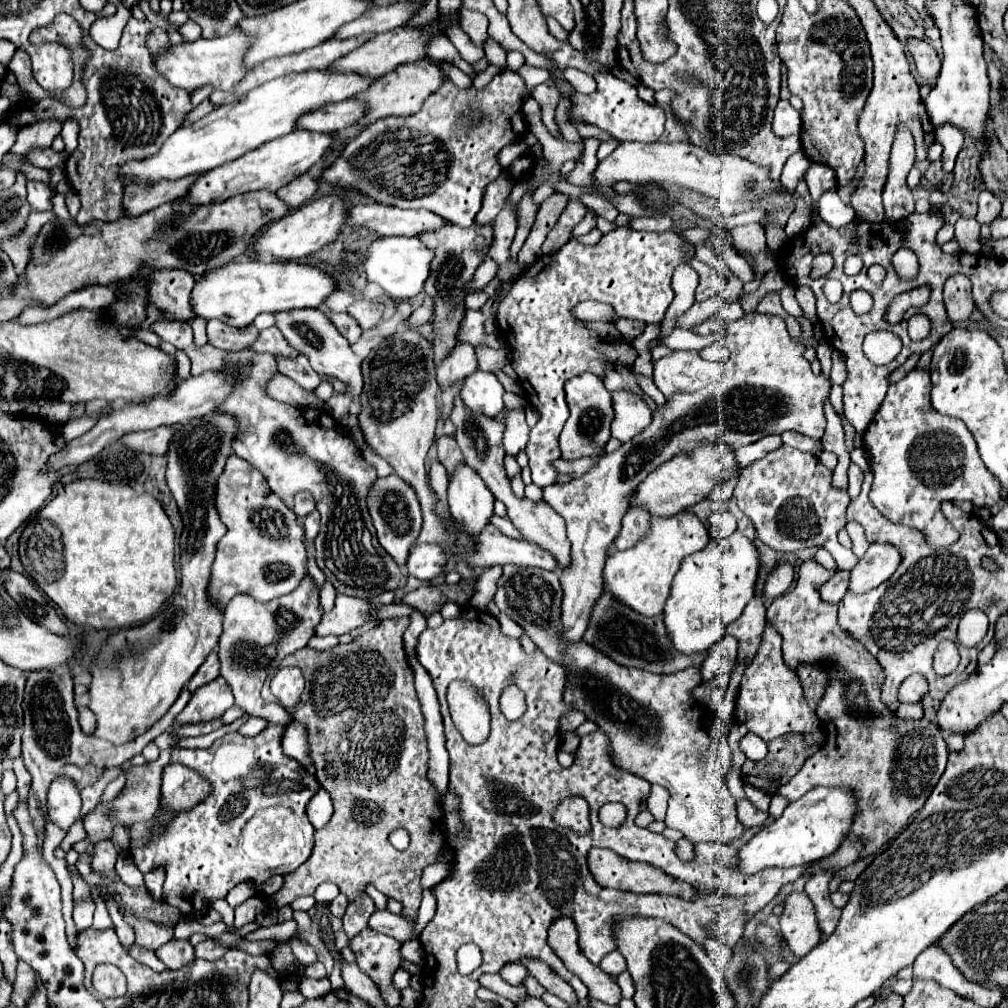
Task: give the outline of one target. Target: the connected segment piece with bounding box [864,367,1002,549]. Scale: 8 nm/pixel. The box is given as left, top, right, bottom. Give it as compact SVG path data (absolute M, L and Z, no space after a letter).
M912 369L904 375L904 379L890 385L886 399L876 411L872 425L868 425L864 435L864 447L870 461L870 469L874 473L874 483L870 489L870 503L892 523L900 523L924 533L926 543L932 549L942 549L958 541L958 533L954 533L952 525L942 515L940 505L944 501L972 501L978 507L992 507L1002 503L998 499L998 479L986 473L976 451L974 437L966 429L966 425L956 417L946 417L934 411L930 403L930 373L924 369Z

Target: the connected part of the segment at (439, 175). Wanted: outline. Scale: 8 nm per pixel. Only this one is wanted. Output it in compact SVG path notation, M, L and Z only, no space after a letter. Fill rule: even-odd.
M502 71L494 75L494 79L480 91L474 87L469 89L458 89L452 85L450 79L442 79L442 85L438 91L434 91L430 97L426 97L422 109L410 117L386 117L378 119L370 127L366 127L356 139L352 139L340 157L324 169L322 177L330 185L342 187L342 189L352 189L360 195L370 197L376 203L382 205L396 205L402 209L428 209L436 215L446 217L446 221L458 225L458 227L470 227L474 223L476 213L480 211L484 189L488 183L492 183L500 175L500 163L498 163L498 151L514 141L520 141L526 133L528 127L524 123L522 115L522 105L530 97L530 91L524 83L524 79L518 73L512 71ZM474 103L478 105L480 111L488 115L488 119L478 127L478 129L466 129L464 135L452 131L452 125L456 119L468 109L474 109Z

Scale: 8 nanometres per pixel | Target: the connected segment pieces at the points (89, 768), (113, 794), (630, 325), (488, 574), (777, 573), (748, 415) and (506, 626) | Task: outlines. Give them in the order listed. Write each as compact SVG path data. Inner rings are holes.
M66 663L52 671L42 669L42 671L28 673L28 683L26 683L26 693L24 693L22 757L24 757L24 765L26 765L28 773L32 775L28 803L30 803L30 815L34 815L34 825L38 825L40 845L44 839L44 823L46 823L44 821L46 791L54 777L66 775L66 777L74 779L74 783L80 789L94 785L102 777L104 769L124 765L134 755L140 755L142 749L148 745L148 741L156 739L164 731L170 731L174 725L174 719L178 717L178 713L186 707L186 703L190 699L190 691L184 689L180 693L180 697L176 699L176 703L168 709L168 713L150 731L146 731L144 735L140 735L138 739L134 739L122 747L114 747L112 743L106 743L106 741L100 741L100 739L94 739L94 737L82 733L82 729L78 725L78 711L76 711L72 695L74 695L72 693L72 673Z
M118 775L112 783L108 783L108 787L104 789L104 793L102 793L102 799L116 799L118 795L120 795L120 791L122 791L122 787L125 786L126 776Z
M618 319L616 323L616 329L624 335L624 339L636 339L642 331L644 331L644 323L642 321L630 321L630 319Z
M494 565L490 569L484 569L484 573L476 581L476 591L474 591L472 599L470 599L472 607L486 609L486 605L492 601L492 597L496 593L494 589L496 589L496 583L498 583L500 575L502 575L502 567L498 567L498 565Z
M778 563L764 581L764 597L780 597L784 595L794 581L792 563Z
M750 313L728 323L726 331L724 343L734 343L728 347L740 347L736 351L730 349L730 355L740 357L740 361L728 365L728 377L722 383L692 395L674 395L664 407L658 407L646 431L624 443L618 451L604 453L598 465L584 477L568 483L552 483L542 489L546 503L564 517L572 543L570 565L564 567L560 575L560 585L564 589L562 625L566 627L566 641L582 639L592 607L602 595L602 567L620 533L620 521L630 507L630 491L634 491L656 467L670 461L674 455L690 453L706 443L722 441L736 451L762 437L782 435L784 431L798 431L814 439L824 435L824 401L830 395L832 383L812 373L810 363L802 357L804 347L790 339L786 323L774 315Z
M498 615L496 619L498 619L498 623L500 623L500 633L502 633L502 635L518 639L518 637L524 633L524 631L518 627L518 623L514 623L510 617L506 617L506 615Z

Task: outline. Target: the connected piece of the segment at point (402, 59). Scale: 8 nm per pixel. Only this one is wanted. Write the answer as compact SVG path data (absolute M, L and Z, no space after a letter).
M398 27L394 31L386 31L382 35L376 35L374 39L362 43L362 47L350 51L348 55L344 55L342 59L336 59L328 69L334 73L358 73L358 75L366 75L366 77L380 77L386 75L390 71L394 71L394 67L408 63L408 61L416 61L422 59L426 55L426 45L428 45L428 29L424 31L414 31L410 27Z

